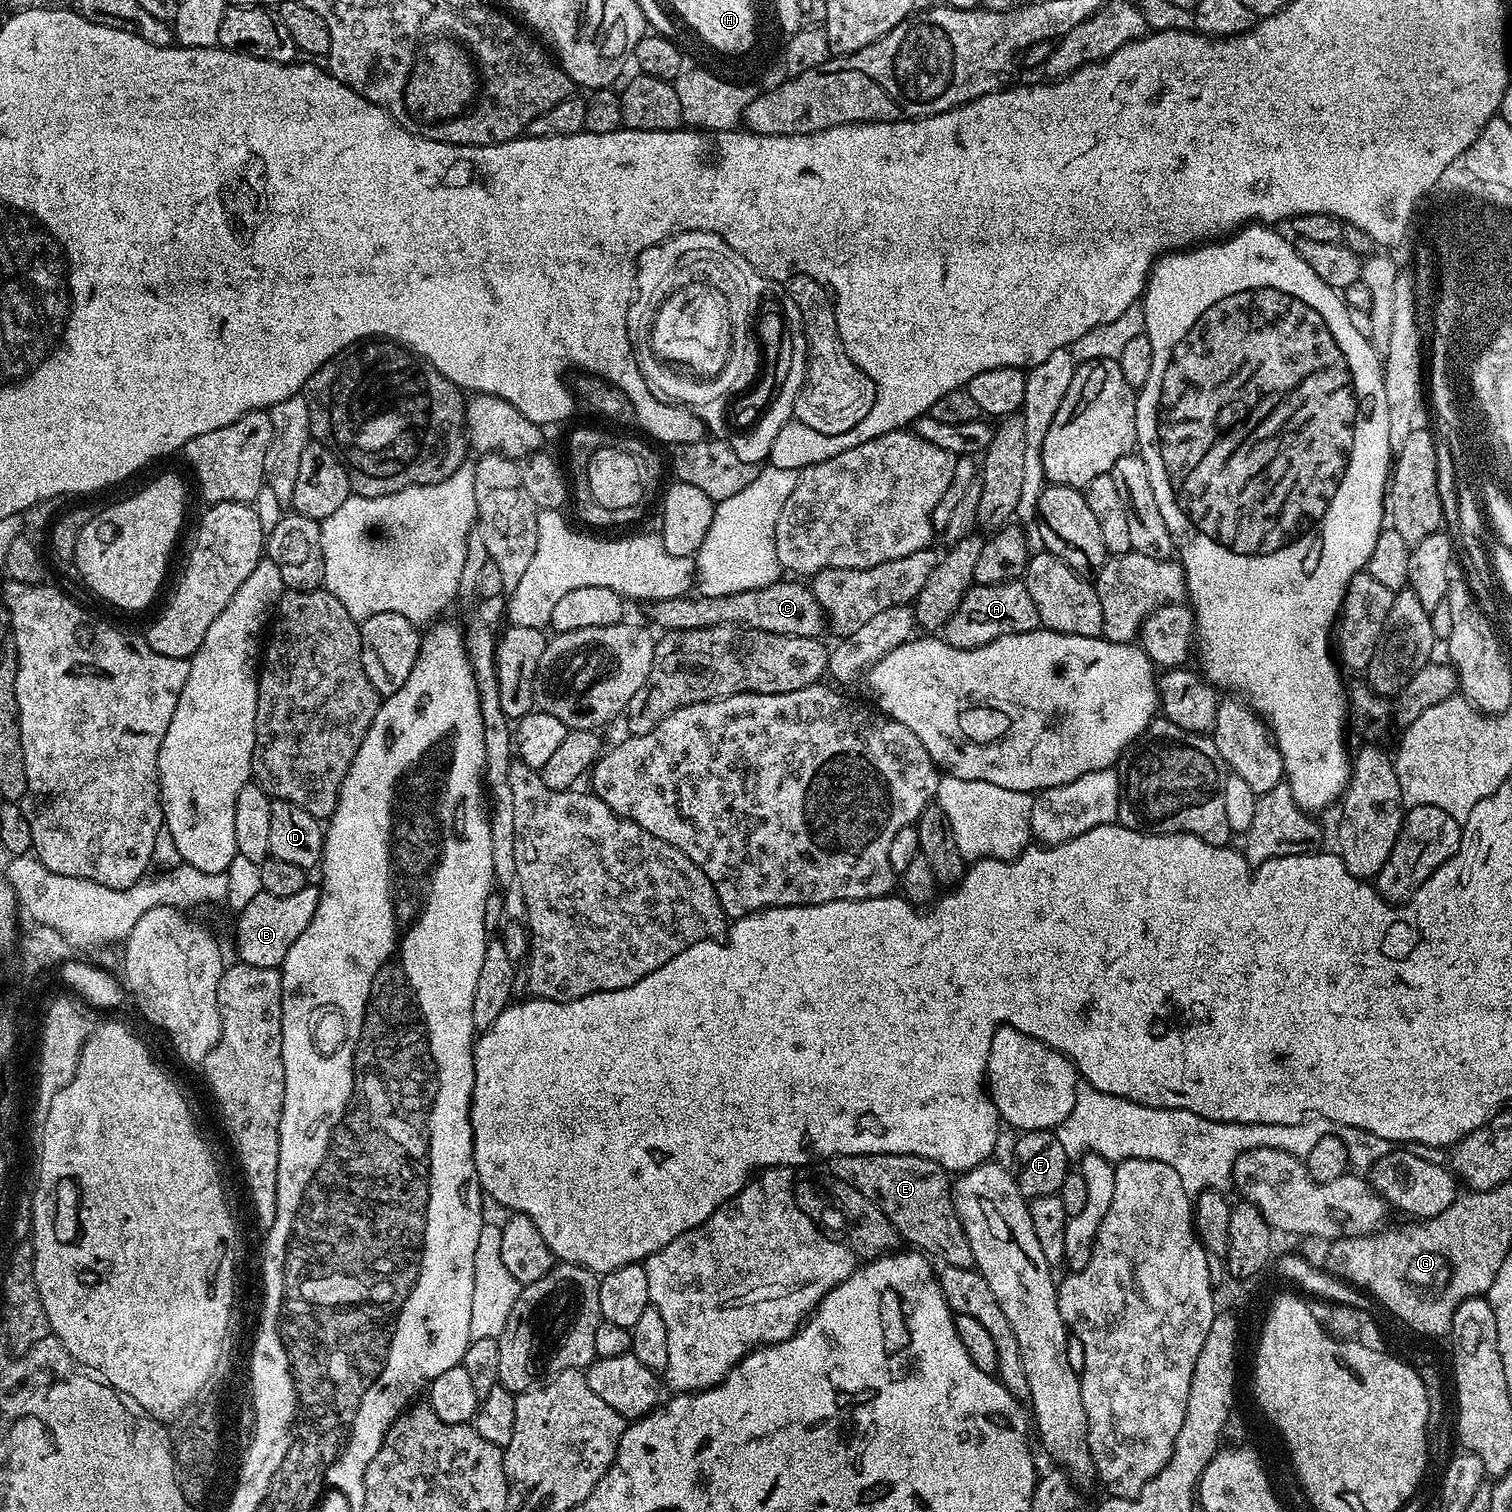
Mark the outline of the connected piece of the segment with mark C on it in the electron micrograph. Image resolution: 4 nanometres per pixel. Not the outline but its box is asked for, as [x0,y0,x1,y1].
[647,578,826,638]

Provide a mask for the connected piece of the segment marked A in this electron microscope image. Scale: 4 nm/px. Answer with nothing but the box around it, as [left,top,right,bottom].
[942,579,1040,648]

